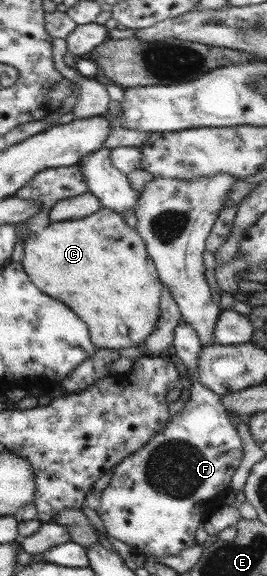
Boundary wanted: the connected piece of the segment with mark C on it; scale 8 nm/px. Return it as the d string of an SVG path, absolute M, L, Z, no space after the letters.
M101 206L89 217L50 223L42 232L27 238L23 244L21 267L28 280L39 291L44 291L51 299L60 299L60 303L76 313L87 326L95 350L136 347L152 333L160 313L161 282L145 251L143 239L126 225L122 215Z

